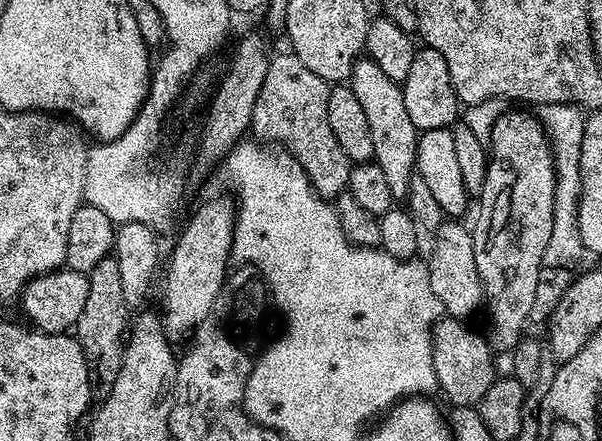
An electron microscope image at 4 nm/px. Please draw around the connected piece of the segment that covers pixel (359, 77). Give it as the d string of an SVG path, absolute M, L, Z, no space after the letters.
M361 57L352 66L350 86L354 97L362 104L366 121L370 125L370 137L374 141L374 162L382 169L386 181L390 184L393 200L407 200L410 181L416 169L416 141L418 132L414 121L406 114L404 89L399 82L391 80L382 73L374 60Z

